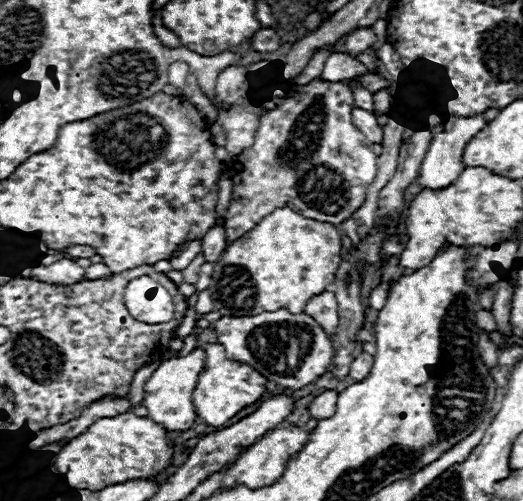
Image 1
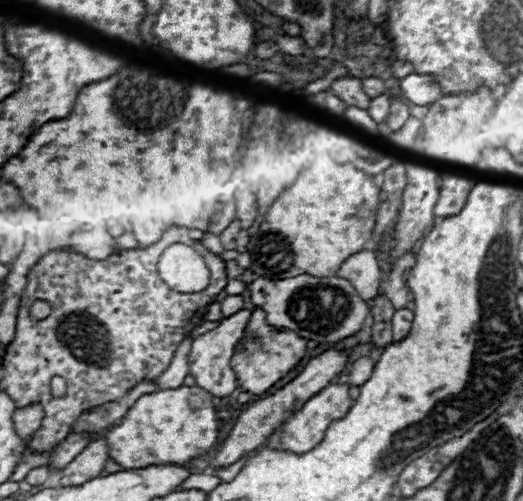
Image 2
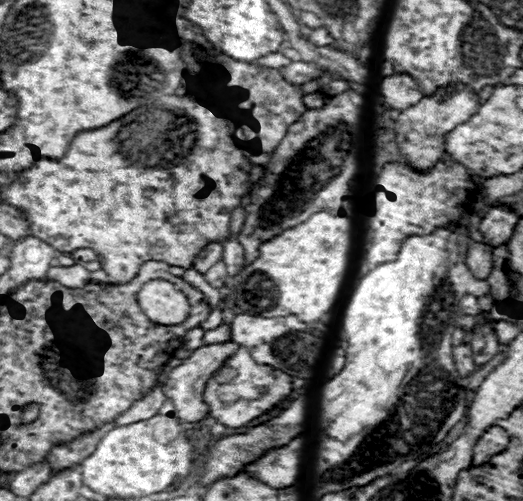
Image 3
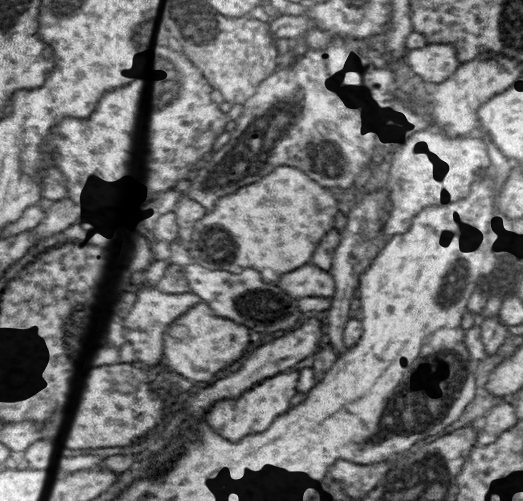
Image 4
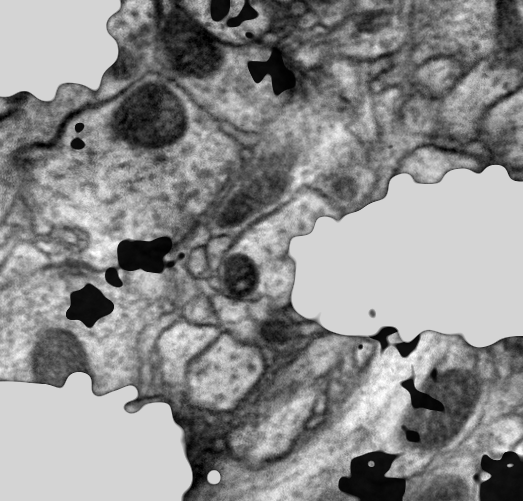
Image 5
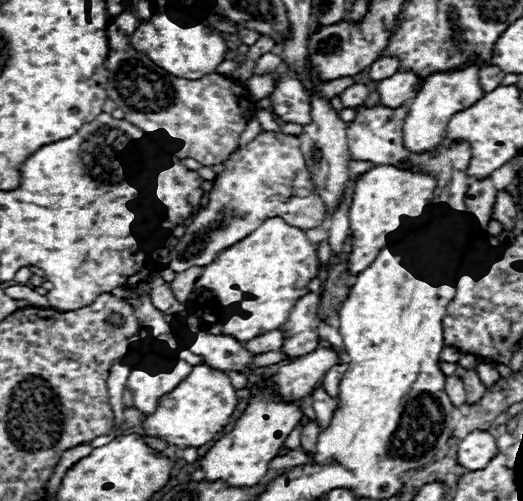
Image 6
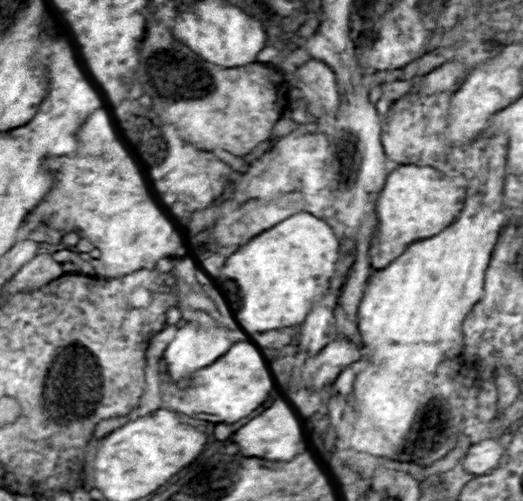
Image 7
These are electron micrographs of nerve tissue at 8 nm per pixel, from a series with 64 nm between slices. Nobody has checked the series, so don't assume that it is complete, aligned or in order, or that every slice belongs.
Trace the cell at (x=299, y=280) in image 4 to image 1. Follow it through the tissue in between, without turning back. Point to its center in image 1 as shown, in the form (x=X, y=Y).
(x=324, y=308)

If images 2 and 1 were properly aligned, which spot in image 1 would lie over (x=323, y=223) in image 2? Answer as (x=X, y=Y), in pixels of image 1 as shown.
(x=287, y=264)

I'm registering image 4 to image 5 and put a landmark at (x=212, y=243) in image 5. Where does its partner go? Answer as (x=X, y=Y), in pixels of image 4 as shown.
(x=184, y=210)

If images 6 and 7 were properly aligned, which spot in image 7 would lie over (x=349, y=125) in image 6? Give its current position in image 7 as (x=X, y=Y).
(x=384, y=120)

